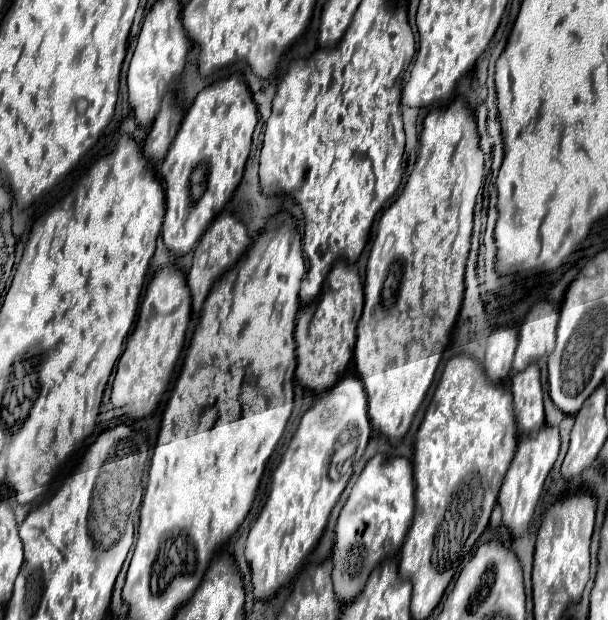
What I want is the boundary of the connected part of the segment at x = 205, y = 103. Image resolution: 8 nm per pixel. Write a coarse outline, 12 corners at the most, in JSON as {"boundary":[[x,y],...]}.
{"boundary":[[240,74],[196,96],[160,174],[188,254],[242,180],[256,104]]}

